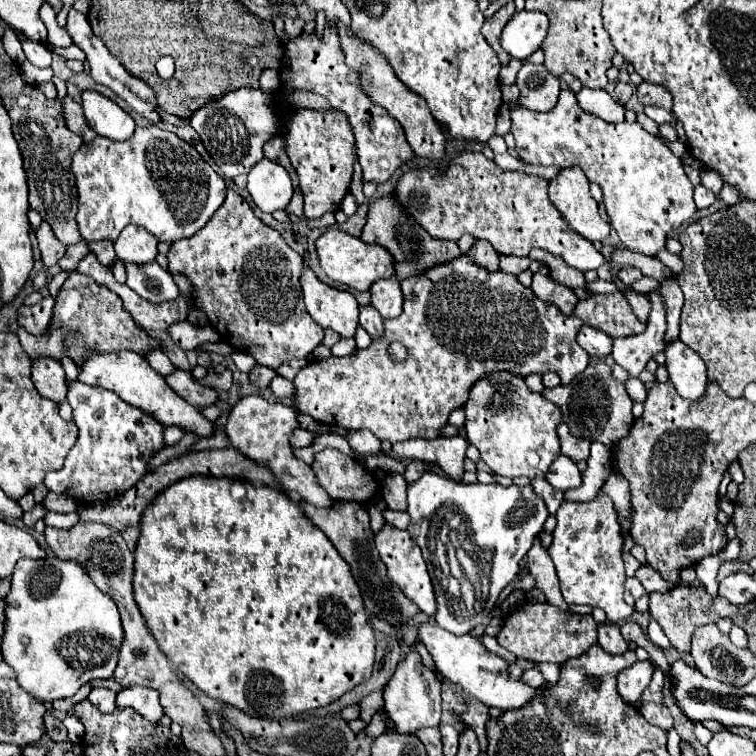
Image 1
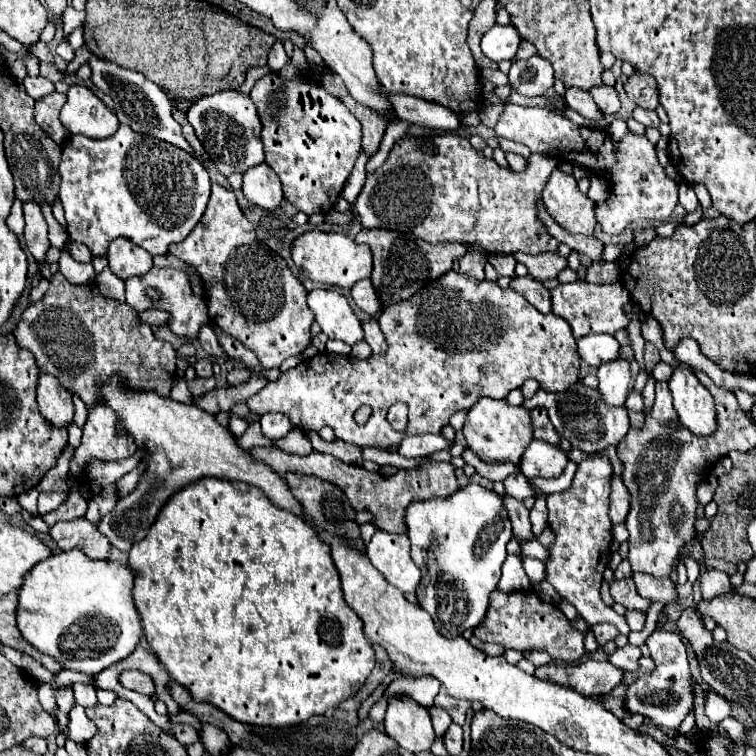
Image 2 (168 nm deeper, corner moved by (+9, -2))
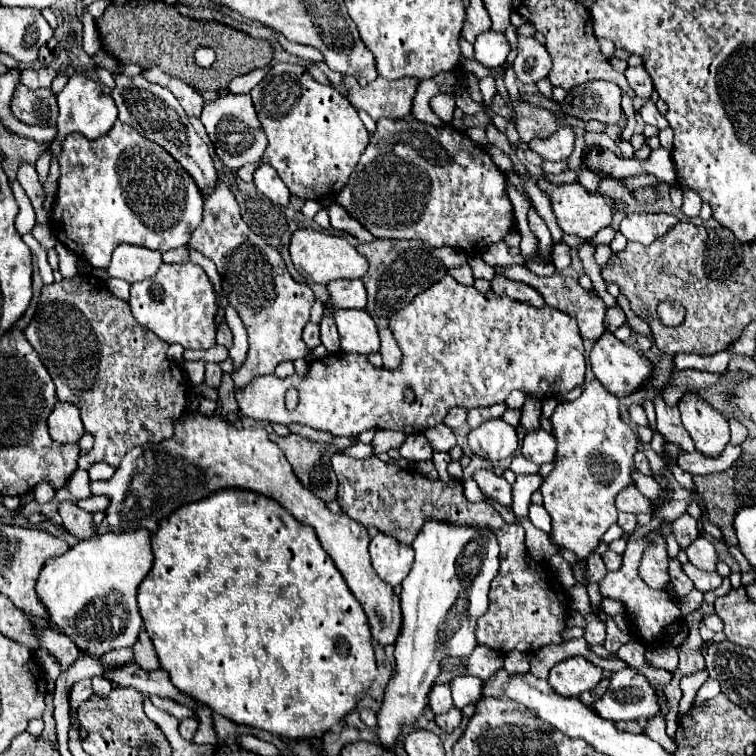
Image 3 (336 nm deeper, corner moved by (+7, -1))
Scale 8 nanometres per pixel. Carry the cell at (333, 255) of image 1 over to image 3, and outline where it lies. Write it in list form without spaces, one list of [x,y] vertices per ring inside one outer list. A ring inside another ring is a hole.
[[[296,230],[292,234],[290,240],[290,258],[294,268],[306,276],[312,282],[318,284],[328,284],[328,280],[342,280],[342,278],[362,278],[362,274],[366,274],[366,260],[362,254],[356,252],[356,248],[352,248],[344,238],[340,236],[330,236],[330,234],[322,234],[316,230]]]

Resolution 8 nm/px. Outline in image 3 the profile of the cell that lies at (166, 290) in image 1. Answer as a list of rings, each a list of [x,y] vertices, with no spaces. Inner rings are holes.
[[[192,262],[162,264],[156,276],[130,286],[128,304],[132,308],[132,316],[136,318],[136,322],[144,328],[150,328],[160,340],[164,340],[168,344],[180,344],[184,350],[206,350],[216,344],[216,322],[214,322],[214,316],[218,312],[216,292],[214,292],[210,278],[202,270],[202,266],[196,266]]]

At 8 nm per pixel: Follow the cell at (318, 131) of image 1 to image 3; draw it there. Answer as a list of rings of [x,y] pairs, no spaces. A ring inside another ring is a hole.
[[[276,64],[260,84],[252,88],[250,96],[268,136],[268,148],[262,162],[276,168],[292,196],[320,200],[322,196],[332,194],[334,184],[336,192],[338,188],[344,188],[370,138],[358,112],[344,94],[316,82],[300,64]]]

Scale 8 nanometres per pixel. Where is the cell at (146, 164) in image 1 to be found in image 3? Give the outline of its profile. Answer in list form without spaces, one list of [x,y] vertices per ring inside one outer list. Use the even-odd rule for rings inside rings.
[[[120,120],[114,122],[108,134],[96,140],[88,140],[80,132],[68,134],[62,142],[60,170],[62,176],[56,200],[50,208],[52,224],[48,226],[56,234],[58,242],[62,242],[68,250],[72,250],[78,258],[86,260],[94,268],[106,268],[114,248],[122,242],[158,252],[186,246],[190,234],[202,220],[204,202],[194,180],[182,172],[182,166],[176,164],[176,160],[164,148],[146,140],[134,128],[130,128],[130,124]]]

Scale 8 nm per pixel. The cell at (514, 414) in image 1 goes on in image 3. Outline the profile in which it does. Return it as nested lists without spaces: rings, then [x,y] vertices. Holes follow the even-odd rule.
[[[494,418],[474,428],[468,436],[468,444],[476,456],[498,462],[514,454],[518,448],[518,436],[514,426],[506,424],[502,418]]]

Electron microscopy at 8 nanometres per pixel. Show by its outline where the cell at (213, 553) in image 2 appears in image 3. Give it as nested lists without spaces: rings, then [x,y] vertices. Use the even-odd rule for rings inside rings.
[[[230,488],[220,490],[200,502],[182,506],[160,522],[158,532],[152,536],[152,554],[154,566],[138,588],[138,608],[144,620],[144,628],[156,648],[160,666],[168,670],[172,684],[186,696],[204,702],[210,710],[226,716],[234,724],[266,730],[286,740],[302,740],[322,738],[332,726],[340,724],[340,720],[354,710],[358,696],[372,686],[376,676],[376,658],[372,638],[368,638],[368,620],[362,612],[362,606],[358,604],[358,600],[354,600],[354,594],[346,588],[342,576],[338,576],[338,568],[334,568],[330,556],[322,552],[322,546],[318,544],[314,532],[310,532],[310,528],[306,528],[304,524],[298,524],[274,500],[256,492]]]

